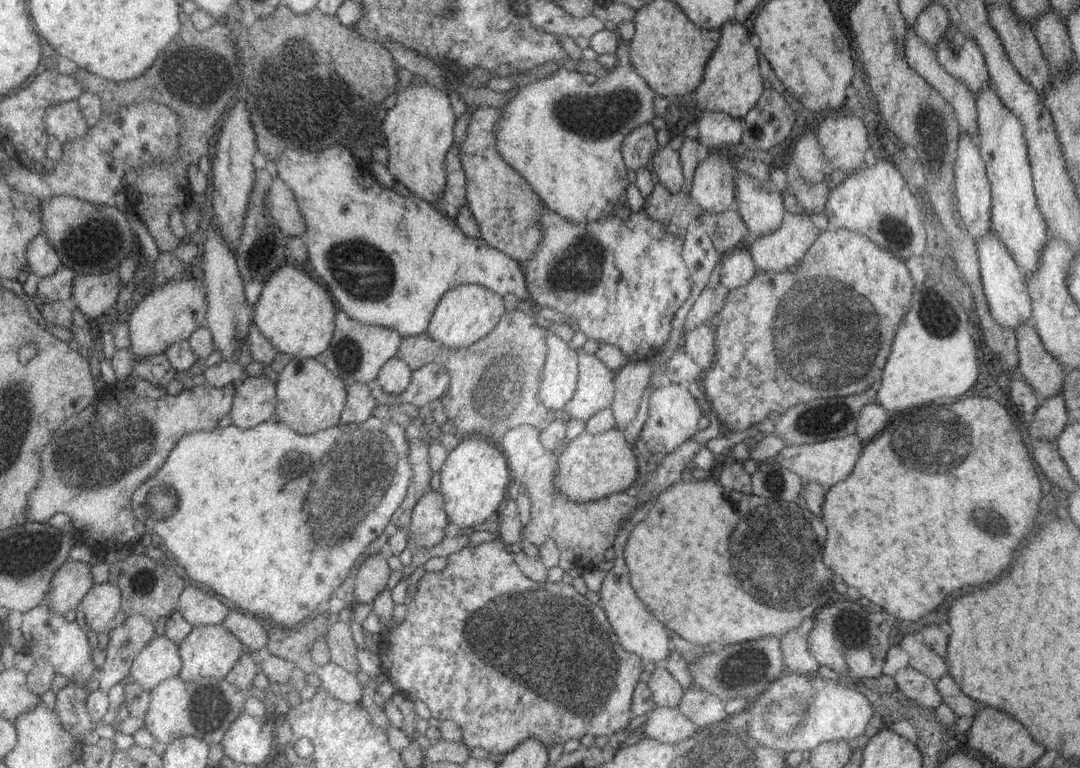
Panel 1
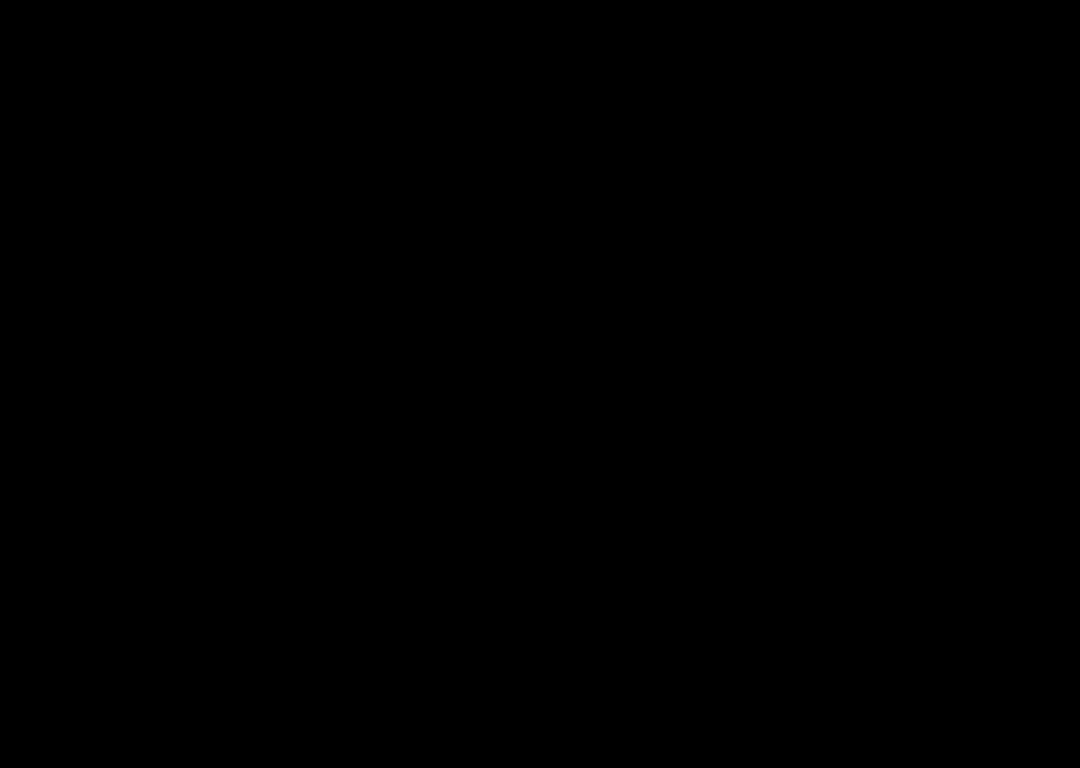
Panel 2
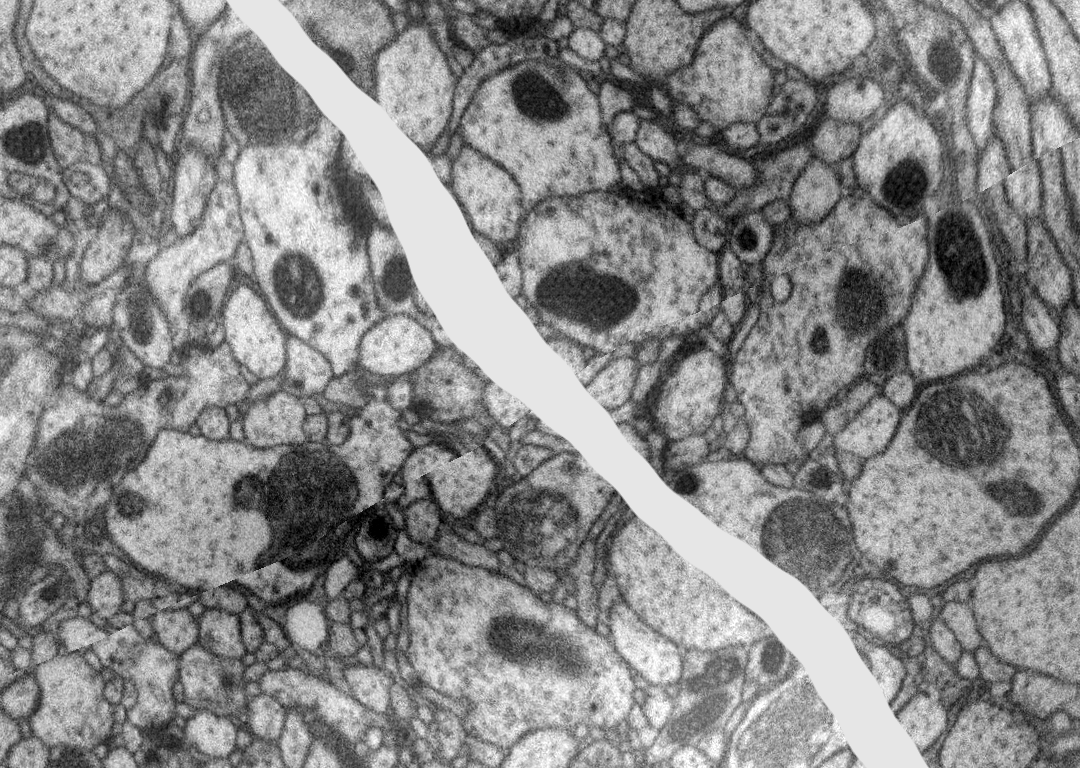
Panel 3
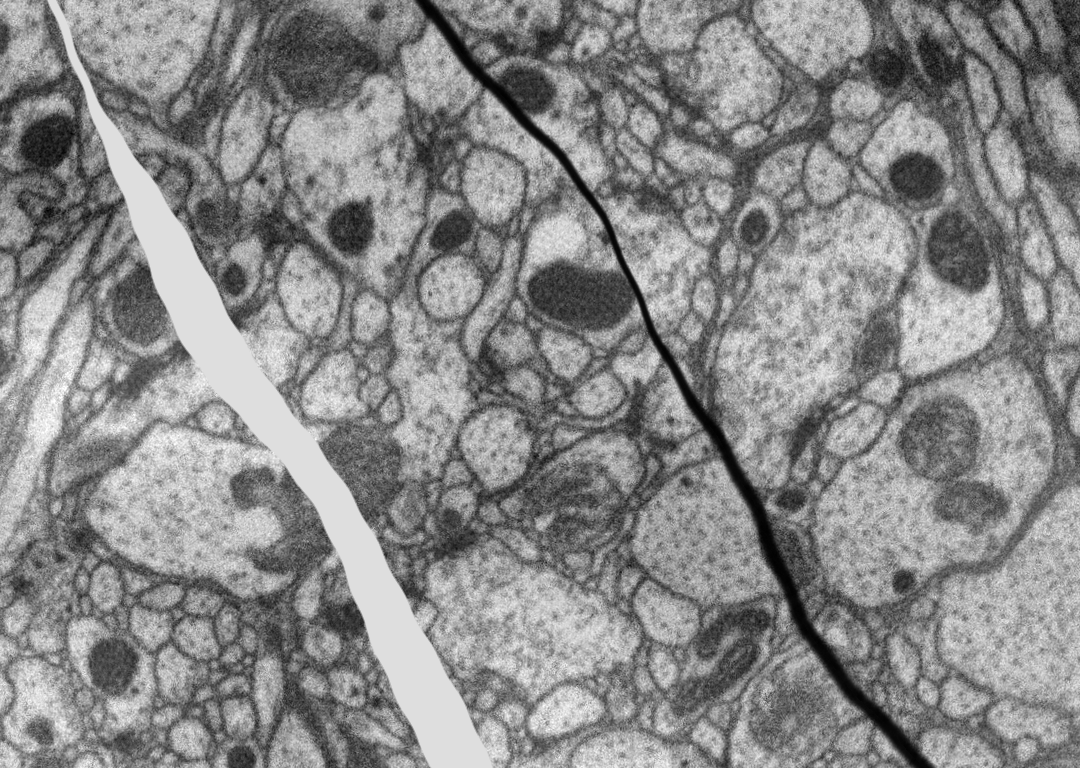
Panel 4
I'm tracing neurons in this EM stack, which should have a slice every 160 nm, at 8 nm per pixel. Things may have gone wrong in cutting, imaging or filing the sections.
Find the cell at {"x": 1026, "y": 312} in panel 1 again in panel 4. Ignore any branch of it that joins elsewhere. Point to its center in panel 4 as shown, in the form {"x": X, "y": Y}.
{"x": 1003, "y": 150}

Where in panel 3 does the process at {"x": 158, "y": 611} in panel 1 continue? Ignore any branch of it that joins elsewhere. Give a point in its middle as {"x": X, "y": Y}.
{"x": 137, "y": 586}

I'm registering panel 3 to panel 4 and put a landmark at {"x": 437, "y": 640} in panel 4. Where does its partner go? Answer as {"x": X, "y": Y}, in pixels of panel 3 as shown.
{"x": 416, "y": 664}

